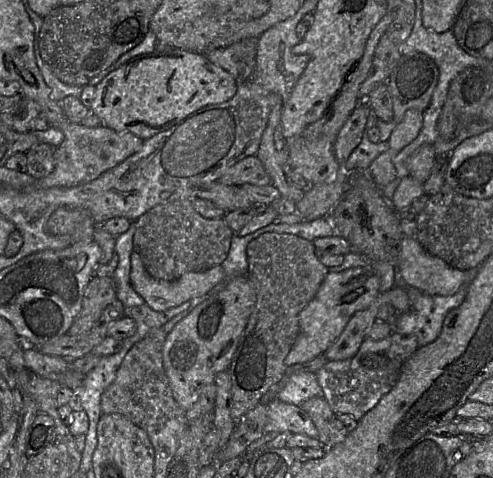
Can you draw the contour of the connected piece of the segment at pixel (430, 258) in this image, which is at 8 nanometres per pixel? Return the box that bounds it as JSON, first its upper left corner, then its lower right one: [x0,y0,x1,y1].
[397,236,465,295]

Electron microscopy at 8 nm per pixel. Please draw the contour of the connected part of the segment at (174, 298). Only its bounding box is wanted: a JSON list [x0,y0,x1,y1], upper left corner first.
[130,251,224,312]

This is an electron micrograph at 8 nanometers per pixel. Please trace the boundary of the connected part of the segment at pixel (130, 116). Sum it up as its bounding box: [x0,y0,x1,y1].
[91,47,237,140]

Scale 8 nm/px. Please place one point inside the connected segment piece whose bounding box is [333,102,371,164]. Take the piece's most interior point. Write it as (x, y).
(349, 136)

